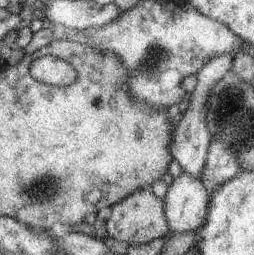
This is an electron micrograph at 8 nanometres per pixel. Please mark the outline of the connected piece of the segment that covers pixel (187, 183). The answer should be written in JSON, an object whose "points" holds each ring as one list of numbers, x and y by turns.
{"points":[[188,173,174,177,168,185,166,196,163,198,164,213,171,233,195,231,206,221,208,213,209,195,201,178,196,179]]}

